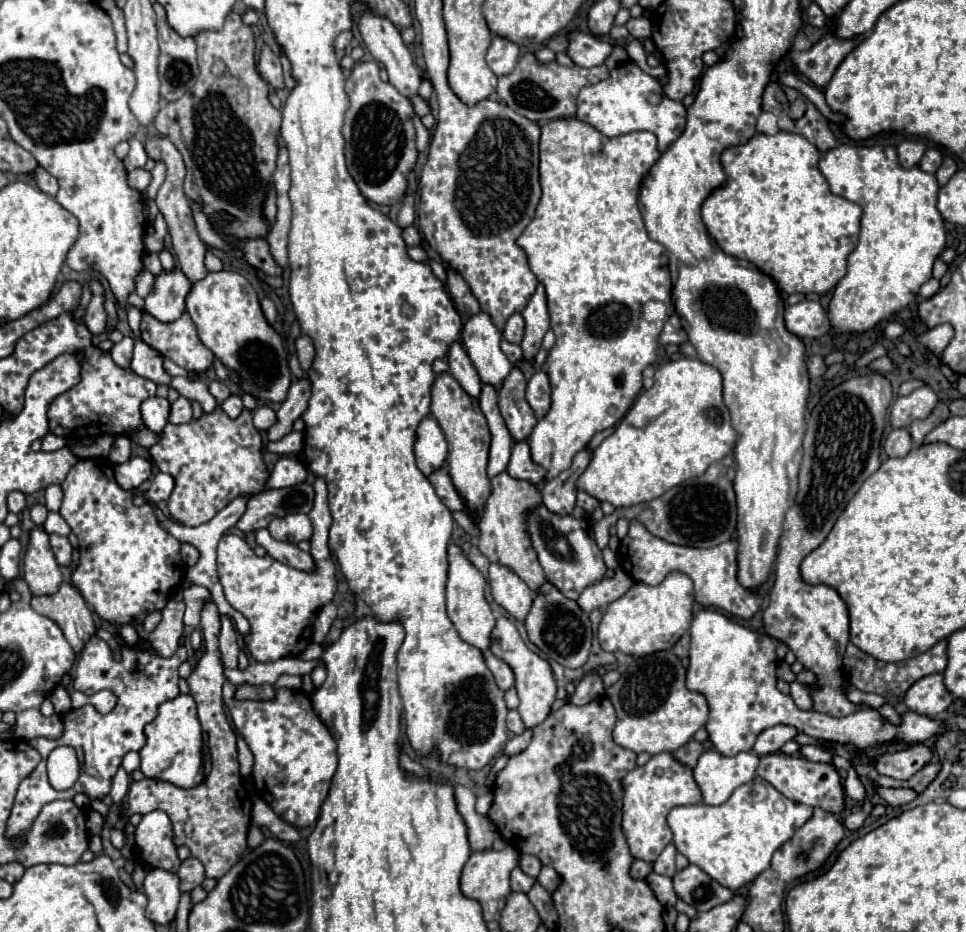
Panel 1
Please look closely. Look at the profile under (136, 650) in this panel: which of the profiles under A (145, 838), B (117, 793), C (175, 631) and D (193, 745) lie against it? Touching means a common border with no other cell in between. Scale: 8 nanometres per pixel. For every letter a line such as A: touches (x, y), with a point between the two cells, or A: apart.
A: apart
B: touches (112, 779)
C: touches (161, 654)
D: touches (154, 718)

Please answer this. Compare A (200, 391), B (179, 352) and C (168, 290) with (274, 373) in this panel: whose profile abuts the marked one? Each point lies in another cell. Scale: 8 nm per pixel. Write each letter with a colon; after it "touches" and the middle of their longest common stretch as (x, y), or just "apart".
A: apart
B: touches (198, 335)
C: touches (186, 296)

